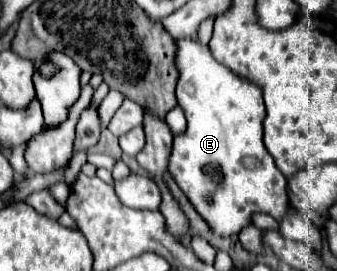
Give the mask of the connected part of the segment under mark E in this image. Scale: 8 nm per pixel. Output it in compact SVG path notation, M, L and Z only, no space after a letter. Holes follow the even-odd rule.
M181 39L177 45L177 69L181 75L177 101L185 111L187 129L173 137L167 167L171 177L219 237L239 233L251 225L255 213L267 213L281 221L289 205L287 179L263 145L265 105L261 89L217 63L209 47L199 45L197 39ZM250 158L257 159L259 165L247 167Z

